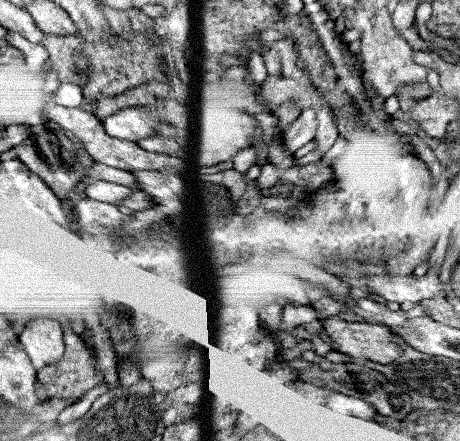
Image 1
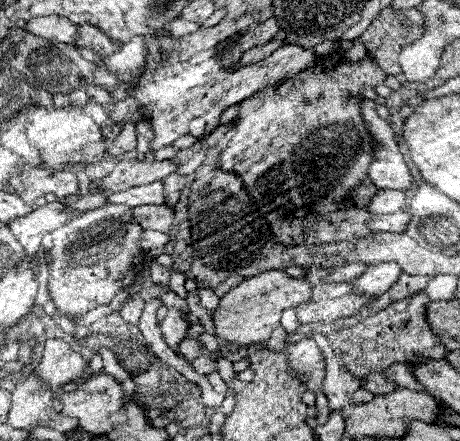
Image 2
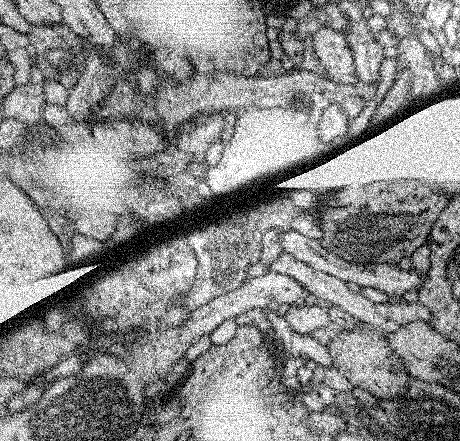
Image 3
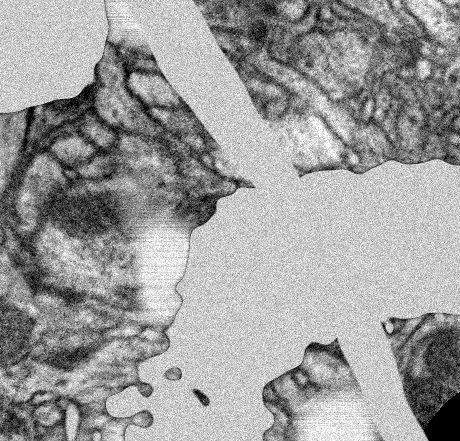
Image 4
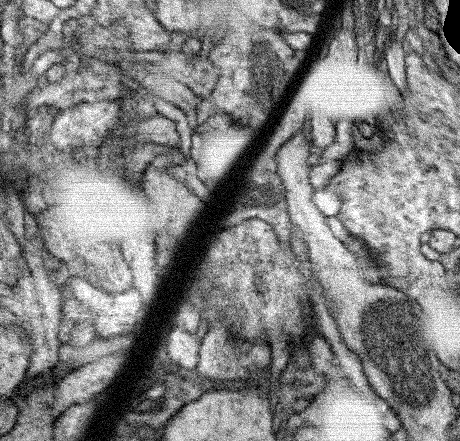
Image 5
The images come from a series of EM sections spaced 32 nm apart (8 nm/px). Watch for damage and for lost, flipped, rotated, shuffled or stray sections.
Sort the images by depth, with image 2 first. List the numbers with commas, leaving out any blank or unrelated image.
2, 1, 4, 3, 5

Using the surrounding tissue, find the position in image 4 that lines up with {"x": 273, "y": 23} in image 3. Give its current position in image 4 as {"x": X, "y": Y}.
{"x": 377, "y": 69}

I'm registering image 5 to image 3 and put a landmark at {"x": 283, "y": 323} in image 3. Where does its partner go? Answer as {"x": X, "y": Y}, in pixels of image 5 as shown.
{"x": 328, "y": 152}

